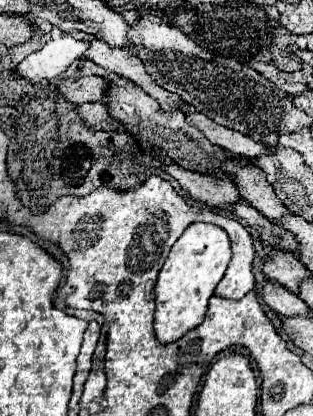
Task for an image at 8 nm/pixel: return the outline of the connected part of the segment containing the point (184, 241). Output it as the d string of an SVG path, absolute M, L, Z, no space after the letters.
M193 223L171 247L171 253L159 271L155 283L155 337L161 345L181 339L191 329L199 327L207 313L207 303L221 281L231 259L231 243L227 233L209 223Z

